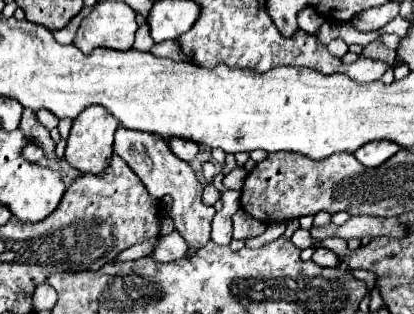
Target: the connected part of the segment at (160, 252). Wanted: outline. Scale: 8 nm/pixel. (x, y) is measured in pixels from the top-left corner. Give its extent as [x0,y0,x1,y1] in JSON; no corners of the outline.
[152,232,188,262]

